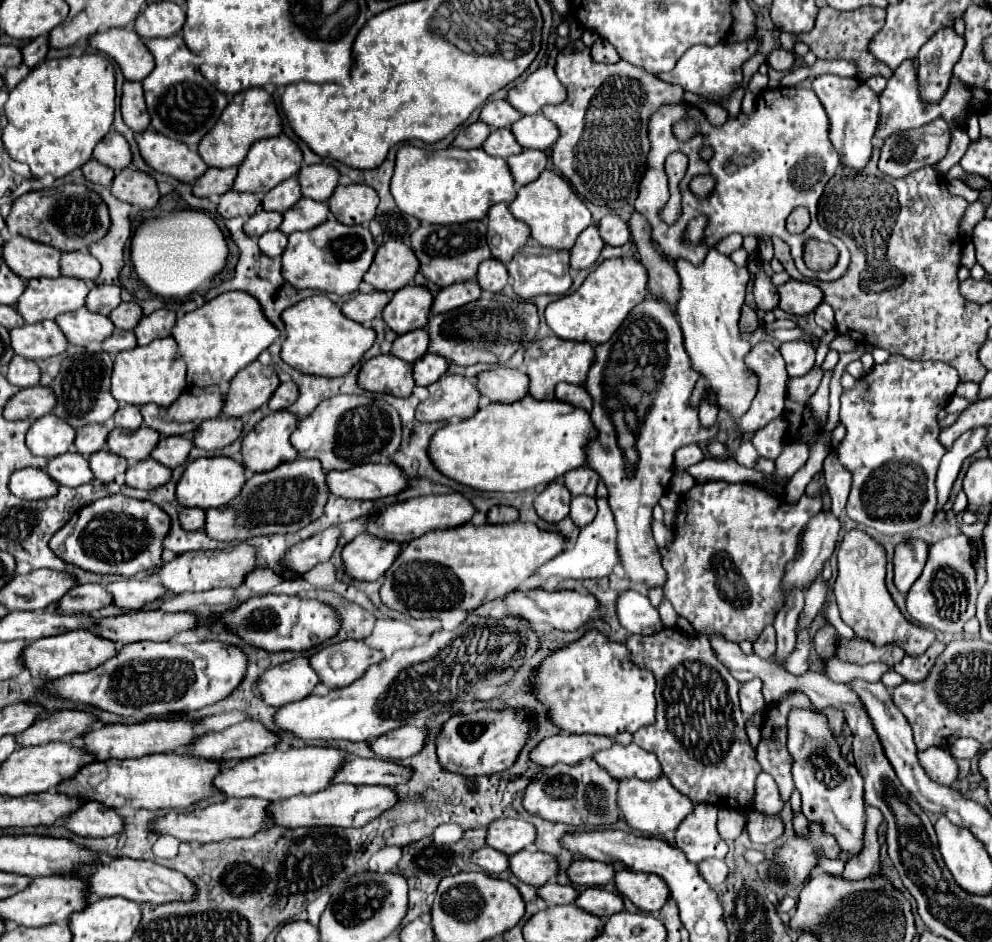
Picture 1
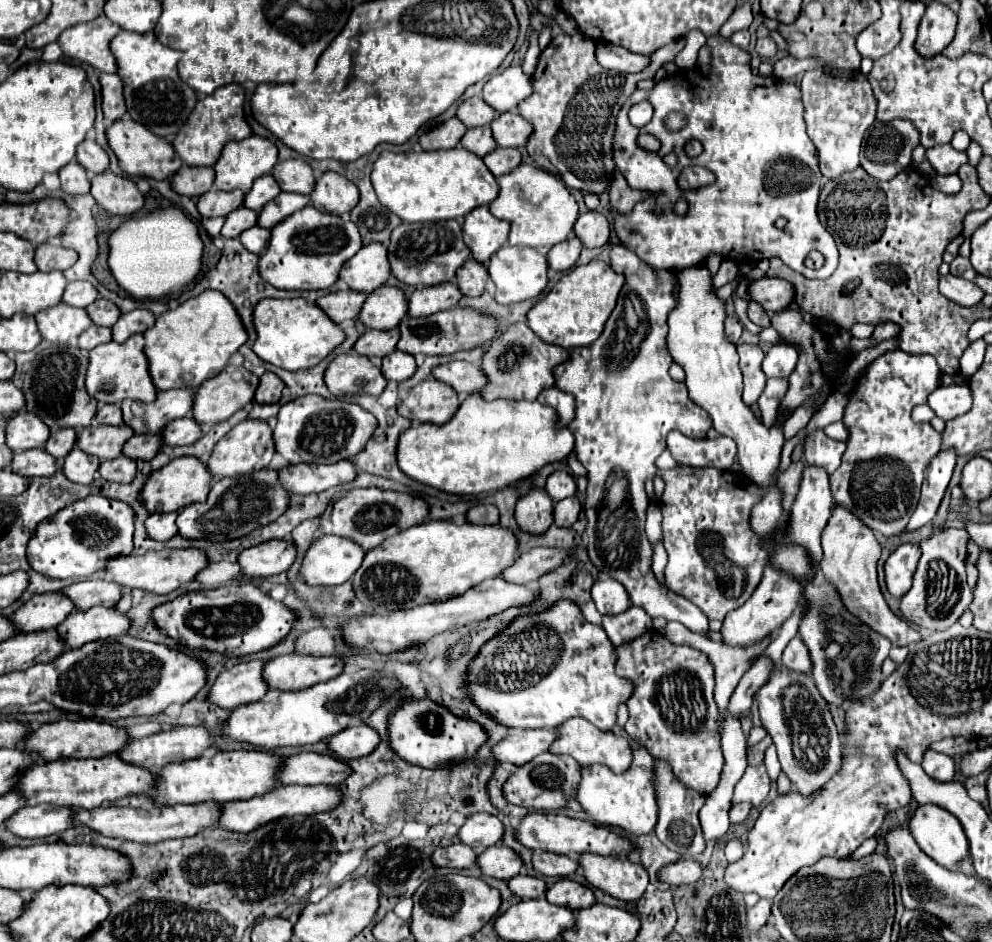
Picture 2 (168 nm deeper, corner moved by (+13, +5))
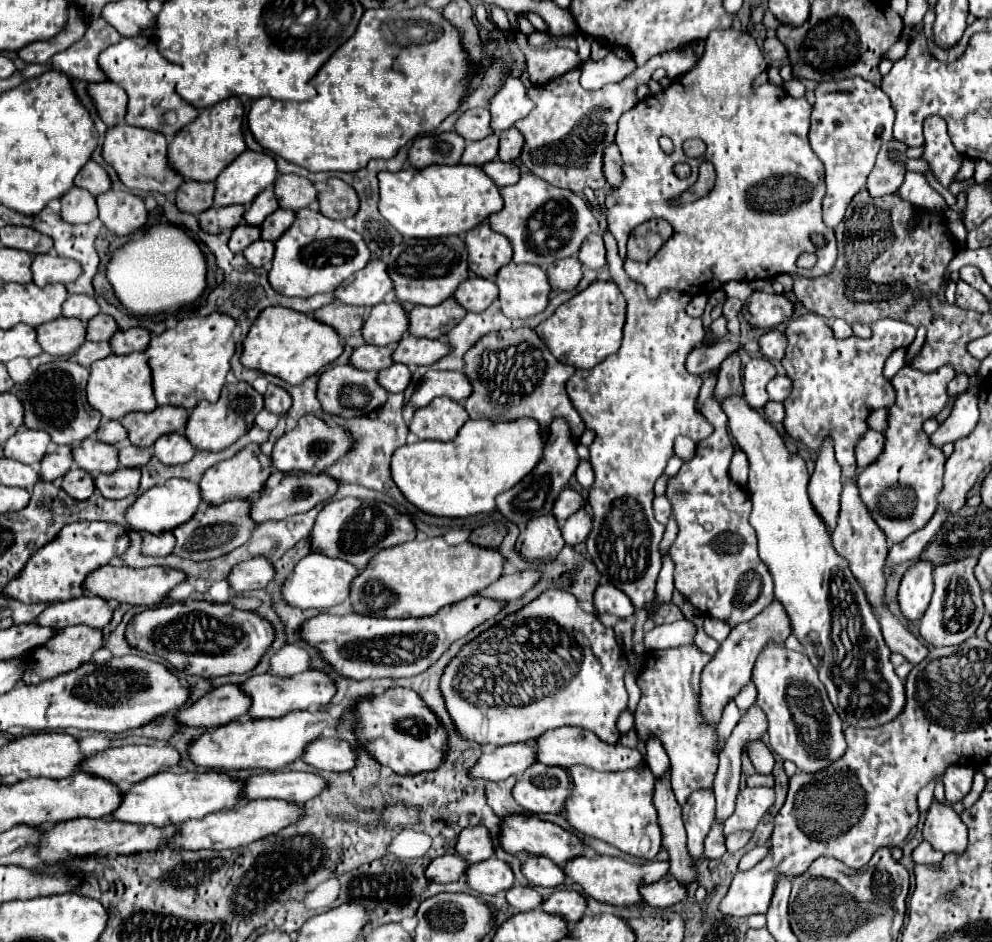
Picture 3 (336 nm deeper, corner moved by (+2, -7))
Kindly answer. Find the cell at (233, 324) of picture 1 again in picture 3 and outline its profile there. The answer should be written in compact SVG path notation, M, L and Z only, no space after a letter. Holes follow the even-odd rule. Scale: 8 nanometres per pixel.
M211 313L205 317L187 317L177 323L175 329L167 329L161 335L155 335L147 347L149 367L153 371L153 391L157 405L177 405L191 411L199 401L217 401L221 389L225 385L225 377L231 369L231 357L235 355L235 339L233 339L233 317L225 313Z

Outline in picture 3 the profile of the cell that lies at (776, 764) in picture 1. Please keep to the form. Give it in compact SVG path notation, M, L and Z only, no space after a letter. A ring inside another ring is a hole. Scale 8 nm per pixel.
M745 787L737 795L735 813L725 821L725 835L733 831L753 831L759 819L773 807L775 789L771 787Z

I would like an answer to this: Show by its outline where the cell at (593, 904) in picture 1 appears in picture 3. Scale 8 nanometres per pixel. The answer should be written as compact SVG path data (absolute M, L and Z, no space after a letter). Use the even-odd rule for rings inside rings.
M557 889L541 907L543 911L559 915L569 923L577 923L577 919L581 919L587 911L587 899L577 891Z

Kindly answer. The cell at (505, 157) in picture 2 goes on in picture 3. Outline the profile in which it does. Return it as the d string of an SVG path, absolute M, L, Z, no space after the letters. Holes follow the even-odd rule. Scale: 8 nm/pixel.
M491 161L491 163L485 163L483 169L487 171L487 175L499 185L499 187L505 187L505 185L511 185L511 183L517 183L519 181L519 167L515 163L505 163L505 161Z

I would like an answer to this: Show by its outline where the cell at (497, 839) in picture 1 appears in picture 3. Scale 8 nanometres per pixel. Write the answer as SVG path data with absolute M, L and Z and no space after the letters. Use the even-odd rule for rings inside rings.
M465 827L457 839L457 855L469 865L485 861L495 855L493 839L487 827Z

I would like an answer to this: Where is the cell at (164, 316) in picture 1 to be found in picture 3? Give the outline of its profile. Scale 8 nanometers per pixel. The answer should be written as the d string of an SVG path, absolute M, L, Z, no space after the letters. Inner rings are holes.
M133 327L127 331L117 331L111 337L111 347L113 353L117 355L129 355L133 351L145 351L149 341L151 341L151 331L143 327Z

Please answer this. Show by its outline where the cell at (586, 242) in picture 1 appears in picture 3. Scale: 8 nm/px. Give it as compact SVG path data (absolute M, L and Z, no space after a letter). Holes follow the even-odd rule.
M569 257L569 259L561 259L561 261L553 263L553 267L547 269L547 275L549 275L551 287L563 289L563 291L573 291L583 277L583 267L577 257Z

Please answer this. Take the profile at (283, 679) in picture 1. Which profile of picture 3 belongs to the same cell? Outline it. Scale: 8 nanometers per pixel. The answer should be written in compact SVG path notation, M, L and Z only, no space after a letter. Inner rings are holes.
M221 685L193 703L189 709L181 709L177 719L191 727L221 727L221 723L231 723L235 717L249 711L249 695L241 691L239 685Z

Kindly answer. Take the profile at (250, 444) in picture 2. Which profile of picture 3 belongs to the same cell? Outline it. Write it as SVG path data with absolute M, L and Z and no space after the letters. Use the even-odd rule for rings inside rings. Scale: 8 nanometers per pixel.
M249 443L239 453L235 453L231 459L225 459L225 461L221 461L221 463L217 463L211 469L205 471L205 475L203 475L201 483L199 483L203 501L207 501L207 503L223 503L223 501L229 501L233 497L235 499L257 497L261 487L265 487L265 479L269 479L271 473L273 473L271 455L265 455L261 451L259 443Z

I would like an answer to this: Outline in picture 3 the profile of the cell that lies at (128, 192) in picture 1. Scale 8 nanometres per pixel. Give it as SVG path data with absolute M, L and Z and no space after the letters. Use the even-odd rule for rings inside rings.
M109 189L97 197L99 219L115 235L129 235L147 223L147 209L139 195Z

